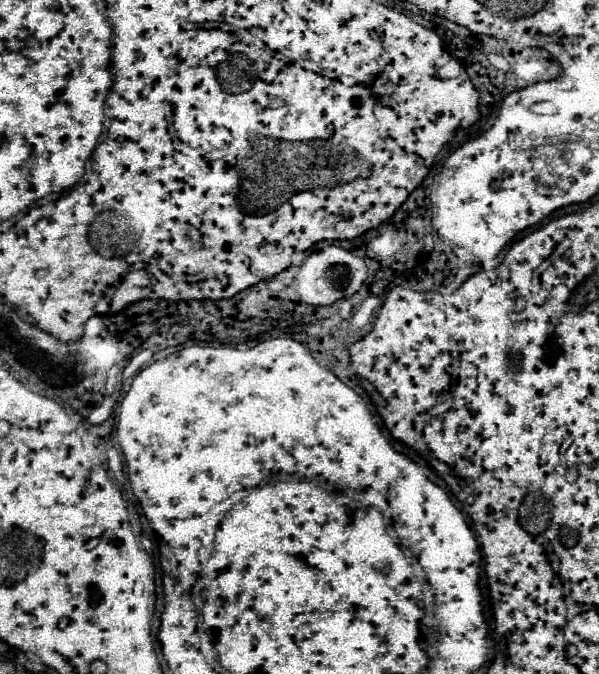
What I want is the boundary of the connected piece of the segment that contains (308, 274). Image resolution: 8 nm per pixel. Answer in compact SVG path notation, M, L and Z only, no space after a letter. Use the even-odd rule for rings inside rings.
M326 246L324 250L312 252L306 258L306 262L302 264L294 280L294 288L300 294L302 302L314 304L314 306L328 306L340 298L350 298L364 284L366 274L368 274L368 268L362 258L338 246Z

